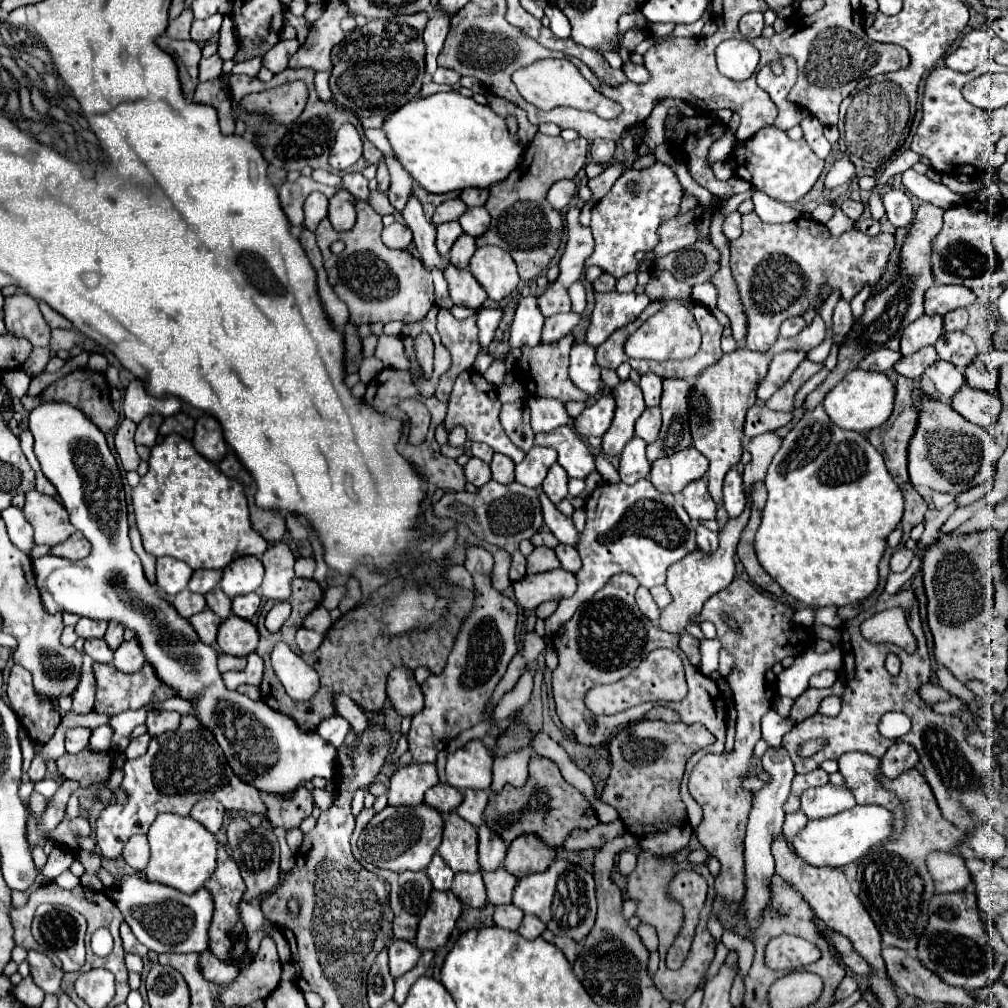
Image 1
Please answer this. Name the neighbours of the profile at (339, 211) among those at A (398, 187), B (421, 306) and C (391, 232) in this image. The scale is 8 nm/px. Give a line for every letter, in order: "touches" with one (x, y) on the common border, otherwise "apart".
A: apart
B: touches (344, 230)
C: apart

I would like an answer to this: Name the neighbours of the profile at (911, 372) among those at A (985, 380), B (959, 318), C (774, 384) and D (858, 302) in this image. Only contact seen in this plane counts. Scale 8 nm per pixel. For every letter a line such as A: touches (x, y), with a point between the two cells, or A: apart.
A: apart
B: apart
C: apart
D: apart

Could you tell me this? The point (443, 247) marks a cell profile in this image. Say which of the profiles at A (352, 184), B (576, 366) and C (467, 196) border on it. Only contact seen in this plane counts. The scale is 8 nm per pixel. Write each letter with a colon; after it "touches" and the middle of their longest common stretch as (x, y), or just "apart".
A: apart
B: apart
C: apart

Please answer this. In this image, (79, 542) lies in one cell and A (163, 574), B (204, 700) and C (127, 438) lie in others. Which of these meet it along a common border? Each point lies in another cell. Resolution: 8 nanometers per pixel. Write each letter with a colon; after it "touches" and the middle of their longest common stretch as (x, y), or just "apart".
A: apart
B: touches (70, 558)
C: apart

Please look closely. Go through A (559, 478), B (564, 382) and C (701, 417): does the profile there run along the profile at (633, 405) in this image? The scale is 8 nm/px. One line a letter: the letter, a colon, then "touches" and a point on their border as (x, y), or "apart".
A: apart
B: apart
C: apart

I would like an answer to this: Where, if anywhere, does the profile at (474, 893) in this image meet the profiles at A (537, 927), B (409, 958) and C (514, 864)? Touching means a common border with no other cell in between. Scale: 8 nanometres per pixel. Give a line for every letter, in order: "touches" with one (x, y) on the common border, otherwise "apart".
A: apart
B: apart
C: apart

